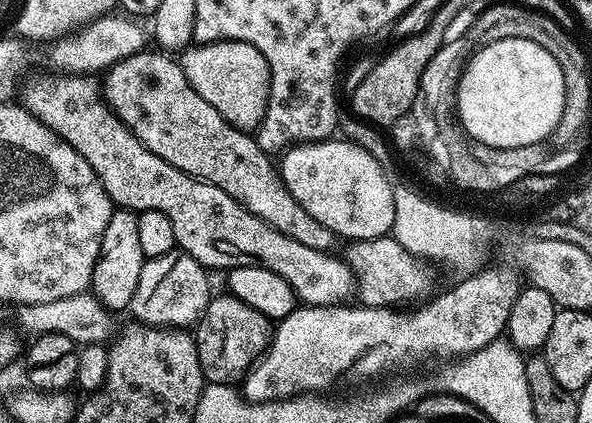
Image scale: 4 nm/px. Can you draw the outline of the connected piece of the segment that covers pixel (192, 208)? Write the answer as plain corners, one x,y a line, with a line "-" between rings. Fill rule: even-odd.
51,73
45,79
39,79
31,87
31,100
25,103
27,110
32,111
47,127
58,132
66,143
73,145
85,161
89,161
91,168
103,181
103,187
111,197
112,204
123,209
130,209
136,213
141,211
160,211
173,221
176,244
187,254
192,255
197,262
208,269
223,267
244,267
257,265
265,269
273,269
277,277
285,277
293,289
296,300
309,307
338,307
346,304
347,299
356,294
357,282
354,272
347,266
338,254
309,249
309,245
301,245
301,241
293,241
293,237
285,237
277,229
271,227
261,217
249,213
229,193
225,193
217,185
203,183
194,179
192,175
181,173
169,161
157,157
157,153
150,151
138,137
128,129
101,96
101,87
94,83
91,75
65,75

